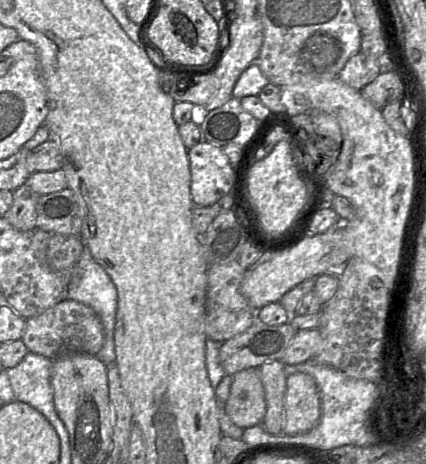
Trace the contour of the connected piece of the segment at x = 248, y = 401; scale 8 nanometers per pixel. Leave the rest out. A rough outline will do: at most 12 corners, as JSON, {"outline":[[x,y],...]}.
{"outline":[[259,368],[233,376],[224,409],[246,429],[266,413]]}

